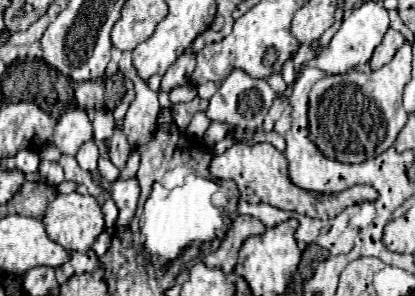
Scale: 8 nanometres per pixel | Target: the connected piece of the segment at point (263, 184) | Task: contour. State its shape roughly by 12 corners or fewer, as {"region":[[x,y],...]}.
{"region":[[234,144],[210,174],[240,198],[312,218],[372,202],[372,186],[316,194],[294,186],[272,144]]}

